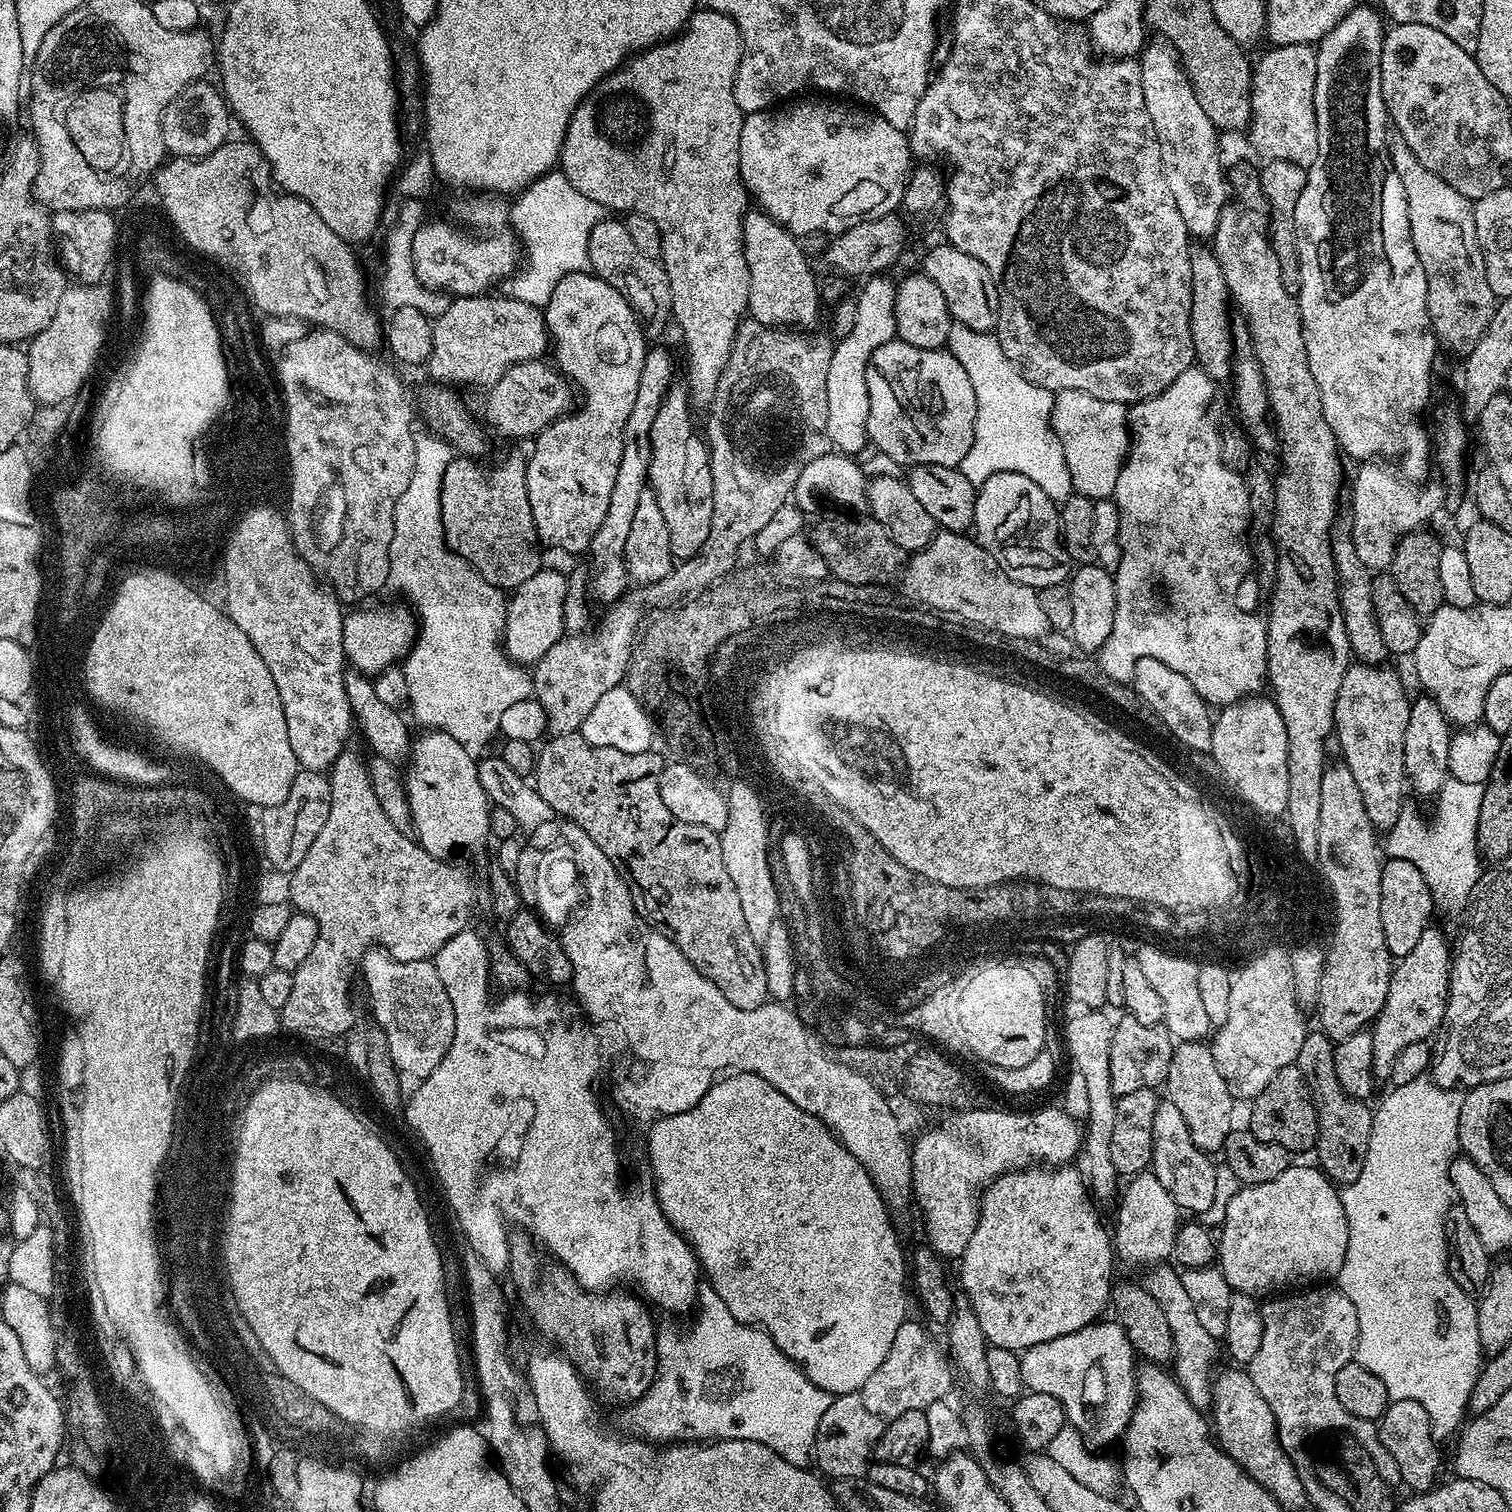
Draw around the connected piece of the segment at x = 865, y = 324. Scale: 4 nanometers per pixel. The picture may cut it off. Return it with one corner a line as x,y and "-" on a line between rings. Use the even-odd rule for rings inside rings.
877,274
863,281
864,289
860,297
855,297
857,313
850,334
835,341
830,358
830,370
826,370
826,428
832,448
850,457
855,457
865,447
869,447
868,419
870,418
870,390
866,386
866,370
874,350
886,342
897,339
896,319
894,318
894,302
896,301
897,281
891,280
891,275

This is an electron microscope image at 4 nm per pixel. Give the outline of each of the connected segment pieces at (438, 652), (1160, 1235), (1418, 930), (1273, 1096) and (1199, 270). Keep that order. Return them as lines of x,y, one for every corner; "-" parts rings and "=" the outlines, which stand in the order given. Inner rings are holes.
417,435
414,442
414,474
410,478
410,486
406,486
406,494
398,498
394,510
394,538
390,542
388,579
391,587
408,596
407,603
414,609
418,621
415,644
402,660
408,704
412,708
411,719
424,724
420,726
425,729
450,734
450,738
454,738
454,742
461,744
470,755
479,757
485,751
483,748
491,742
492,735
495,737
499,733
502,713
514,706
514,702
522,702
532,696
532,677
523,667
508,659
500,641
508,613
505,593
486,582
482,574
475,572
444,541
440,491
446,466
450,466
452,459
452,445
440,436
=
1151,1170
1139,1172
1137,1176
1131,1177
1122,1188
1124,1197
1120,1200
1120,1209
1116,1212
1116,1232
1114,1228
1114,1252
1128,1264
1146,1264
1145,1266
1155,1266
1167,1261
1172,1255
1176,1229
1182,1220
1181,1209
1176,1207
1174,1198
1170,1198
1170,1193
1166,1191
1166,1186
1158,1182
1158,1178
=
1384,860
1382,870
1382,894
1380,895
1380,917
1384,931
1384,945
1393,958
1410,954
1418,946
1418,938
1433,923
1432,891
1418,866
1409,860
=
1295,1064
1278,1070
1278,1074
1274,1074
1274,1078
1270,1078
1266,1090
1262,1090
1262,1094
1254,1097
1250,1107
1252,1107
1252,1113
1248,1116
1247,1127
1254,1134
1254,1138
1262,1138
1262,1142
1274,1142
1274,1146
1282,1146
1289,1154
1311,1153
1315,1149
1318,1138
1318,1114
1312,1101
1310,1086
1306,1082
1306,1078
1302,1078
1302,1070
1298,1070
=
1193,245
1189,252
1190,270
1192,271
1192,305
1190,306
1190,338
1192,339
1192,349
1195,352
1195,363
1203,368
1204,373
1210,379
1217,382
1227,381
1232,374
1232,366
1234,363
1234,341
1232,338
1233,321
1228,320
1229,294
1226,286
1226,278
1222,274
1222,266
1218,266
1218,258
1211,247
1207,245

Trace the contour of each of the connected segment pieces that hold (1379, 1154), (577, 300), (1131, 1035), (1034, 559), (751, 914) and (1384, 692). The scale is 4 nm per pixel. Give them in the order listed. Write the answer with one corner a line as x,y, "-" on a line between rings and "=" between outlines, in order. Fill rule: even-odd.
1421,1078
1414,1082
1406,1082
1406,1086
1395,1086
1391,1089
1392,1093
1381,1102
1380,1105
1375,1105
1372,1113
1372,1133
1370,1134
1370,1150
1366,1154
1366,1166
1362,1166
1362,1174
1358,1174
1358,1178
1354,1178
1352,1184
1343,1185
1340,1192
1340,1201
1346,1210
1346,1222
1348,1223
1348,1245
1346,1246
1346,1258
1342,1262
1342,1270
1338,1277
1338,1287
1342,1294
1346,1294
1346,1298
1350,1298
1350,1302
1354,1302
1354,1310
1358,1310
1358,1338
1356,1339
1356,1355
1354,1357
1355,1363
1366,1366
1366,1370
1370,1370
1374,1374
1378,1374
1378,1378
1382,1378
1382,1382
1388,1391
1389,1401
1393,1400
1413,1400
1422,1406
1426,1406
1426,1414
1430,1414
1430,1422
1432,1423
1432,1431
1437,1437
1443,1438
1448,1436
1460,1424
1460,1419
1464,1416
1464,1408
1469,1407
1472,1391
1476,1379
1480,1377
1480,1370
1482,1367
1482,1349
1478,1342
1478,1314
1474,1310
1473,1297
1467,1296
1462,1290
1462,1286
1458,1286
1458,1282
1454,1282
1454,1278
1448,1269
1448,1239
1444,1233
1444,1215
1452,1209
1454,1201
1457,1199
1456,1185
1452,1183
1452,1161
1457,1159
1458,1149
1460,1147
1460,1139
1458,1138
1458,1118
1460,1117
1460,1101
1462,1099
1459,1091
1451,1088
1443,1088
1442,1085
1437,1084
1435,1079
=
588,270
569,272
564,276
562,282
554,286
554,294
550,294
548,305
542,311
551,351
556,351
555,367
574,385
579,400
575,410
547,424
534,437
533,444
536,445
532,448
532,456
530,452
527,457
526,470
530,514
534,514
534,526
541,545
548,547
549,544
564,552
587,553
594,534
598,534
598,526
602,526
602,518
606,518
606,510
610,510
610,494
614,491
614,478
618,478
618,462
622,462
626,422
630,410
634,410
634,398
638,398
638,378
642,378
645,329
626,298
=
1127,1014
1115,1021
1110,1049
1110,1082
1116,1098
1133,1090
1159,1089
1168,1079
1174,1041
1168,1029
1157,1025
1143,1025
1138,1018
=
990,474
986,482
978,485
974,536
1014,582
1039,590
1064,584
1069,579
1070,561
1064,543
1060,541
1057,501
1042,494
1042,486
1030,482
1026,474
=
734,780
726,790
728,798
728,821
719,832
722,846
722,862
726,866
726,874
730,874
730,882
734,882
734,890
738,890
738,898
742,905
742,915
746,917
746,926
750,929
750,938
763,942
766,934
770,934
770,926
780,916
780,899
774,886
774,878
770,878
770,858
768,857
768,820
764,817
764,804
760,796
750,785
=
1367,662
1349,664
1334,706
1335,739
1340,739
1343,761
1362,790
1362,802
1366,802
1366,812
1377,830
1392,828
1406,807
1404,739
1412,700
1399,674
1388,667

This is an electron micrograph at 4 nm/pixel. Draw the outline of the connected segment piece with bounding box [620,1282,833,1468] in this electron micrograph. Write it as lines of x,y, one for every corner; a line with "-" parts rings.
707,1282
701,1283
697,1287
694,1305
695,1312
696,1325
685,1336
679,1336
676,1332
657,1331
656,1354
658,1357
658,1375
652,1381
652,1387
649,1388
646,1395
625,1407
628,1409
621,1414
621,1422
632,1431
629,1433
639,1434
652,1442
711,1442
713,1440
758,1442
762,1446
770,1446
770,1450
774,1450
779,1456
786,1458
786,1462
790,1462
799,1468
805,1467
809,1463
816,1447
818,1422
822,1422
822,1414
826,1414
826,1409
830,1407
830,1402
833,1398
832,1393
816,1388
814,1382
810,1382
810,1378
806,1378
806,1374
801,1371
798,1365
786,1354
782,1354
782,1350
778,1350
778,1346
774,1342
774,1338
770,1338
770,1334
766,1334
761,1328
757,1328
755,1324
738,1322
738,1318
734,1318
734,1314
730,1314
730,1310
726,1310
726,1302
722,1302
722,1298
718,1298
716,1291

